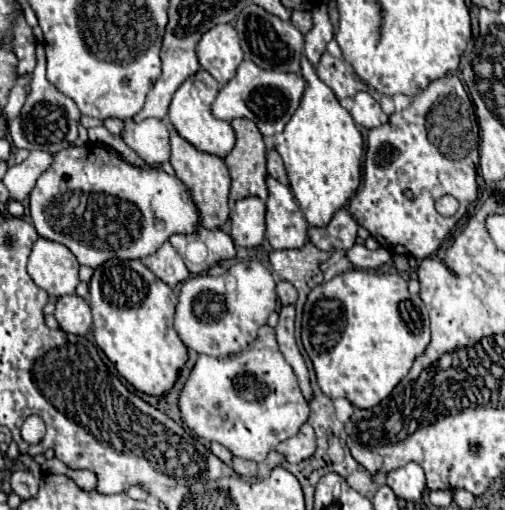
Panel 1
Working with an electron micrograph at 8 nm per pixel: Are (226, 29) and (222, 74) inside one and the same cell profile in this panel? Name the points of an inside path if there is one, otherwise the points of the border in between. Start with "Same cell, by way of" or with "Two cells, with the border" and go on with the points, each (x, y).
Same cell, by way of (231, 49)

